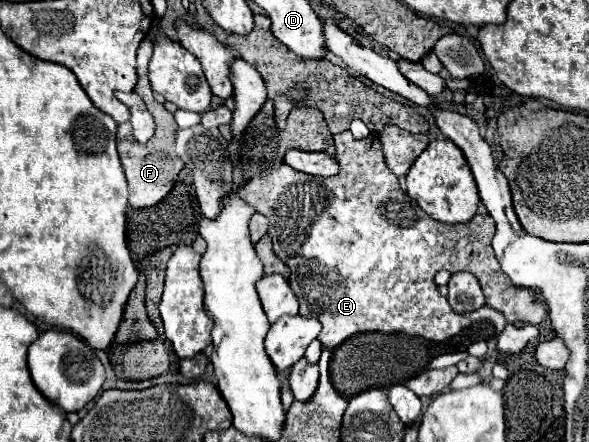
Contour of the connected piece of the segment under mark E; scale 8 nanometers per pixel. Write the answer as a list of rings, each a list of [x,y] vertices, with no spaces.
[[[342,131],[338,135],[334,135],[334,145],[336,145],[336,161],[340,165],[338,175],[334,177],[312,177],[312,175],[304,175],[294,171],[292,167],[288,167],[286,163],[282,163],[282,167],[278,169],[268,169],[264,171],[264,175],[258,175],[254,179],[250,179],[246,183],[246,187],[242,189],[244,199],[262,215],[268,217],[270,221],[270,237],[272,237],[272,245],[274,245],[274,253],[288,265],[290,269],[290,287],[294,291],[294,295],[300,301],[300,315],[316,319],[322,323],[322,331],[318,335],[318,341],[322,343],[322,349],[334,349],[336,345],[340,345],[344,339],[348,339],[354,333],[364,333],[364,331],[382,331],[382,333],[406,333],[406,335],[416,335],[416,337],[424,337],[428,341],[446,341],[452,335],[456,335],[456,323],[448,323],[448,311],[436,311],[436,301],[438,301],[438,287],[434,283],[434,275],[442,269],[457,273],[467,271],[474,273],[480,279],[482,291],[486,293],[486,305],[502,311],[506,315],[508,323],[530,323],[530,325],[540,325],[540,321],[546,317],[546,307],[544,303],[538,301],[534,291],[528,289],[520,289],[516,287],[508,275],[504,275],[504,271],[500,269],[494,251],[492,251],[492,237],[494,237],[494,219],[490,215],[474,215],[472,221],[464,223],[464,225],[444,225],[432,217],[428,217],[414,201],[410,201],[410,197],[400,189],[398,185],[398,177],[390,173],[390,169],[384,163],[384,155],[382,155],[382,145],[378,135],[368,135],[366,139],[354,139],[354,135],[350,131]]]

